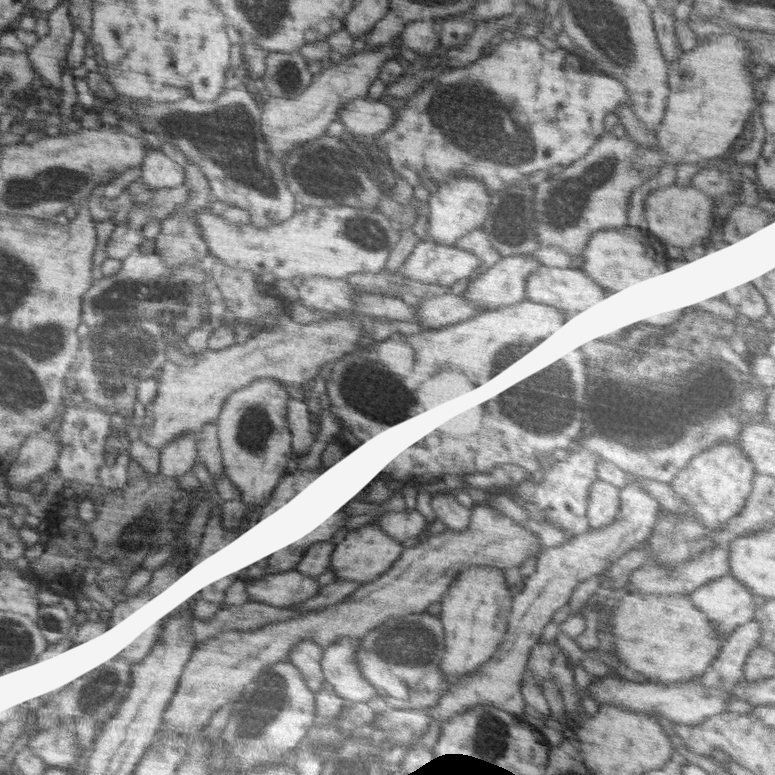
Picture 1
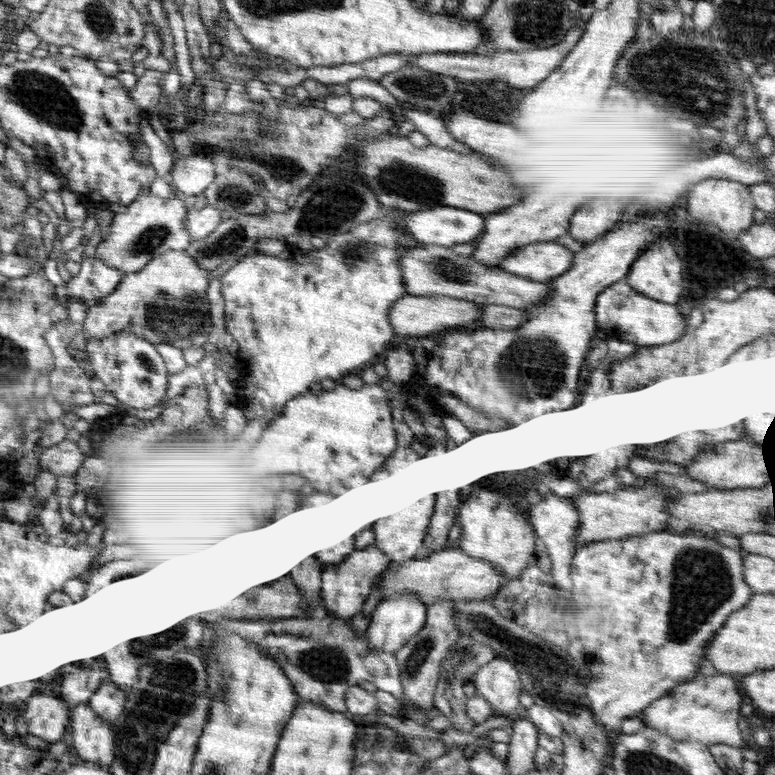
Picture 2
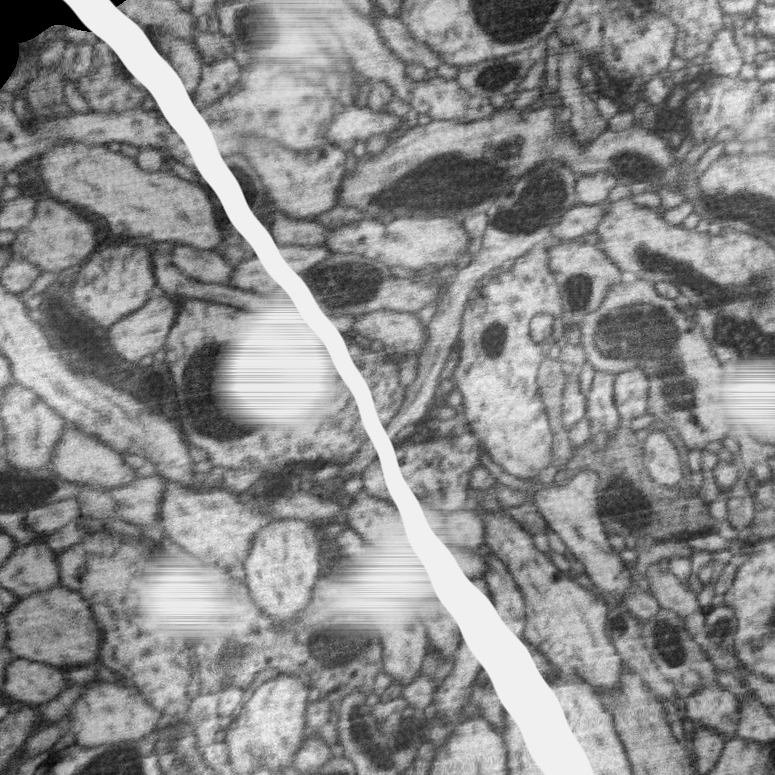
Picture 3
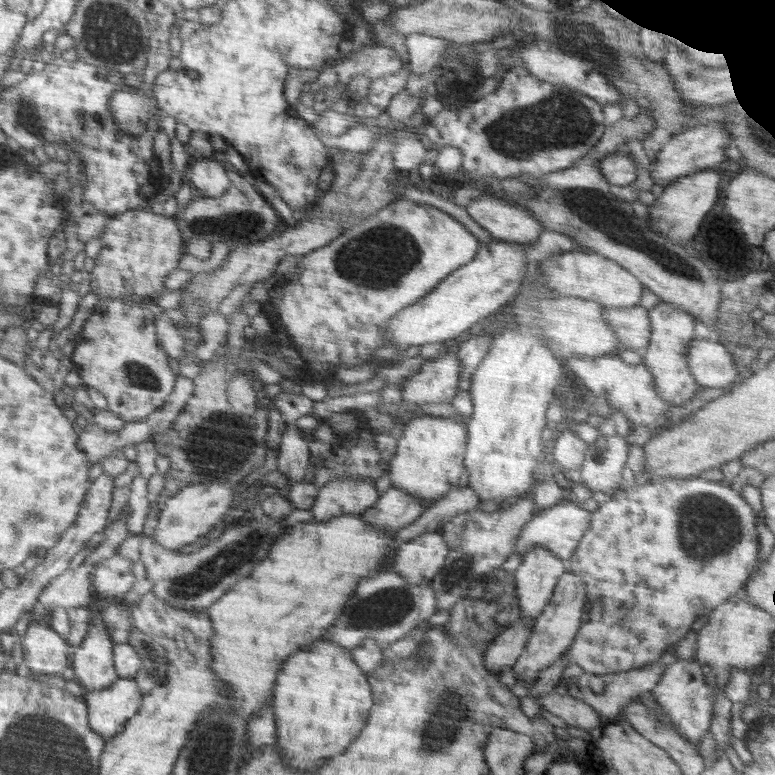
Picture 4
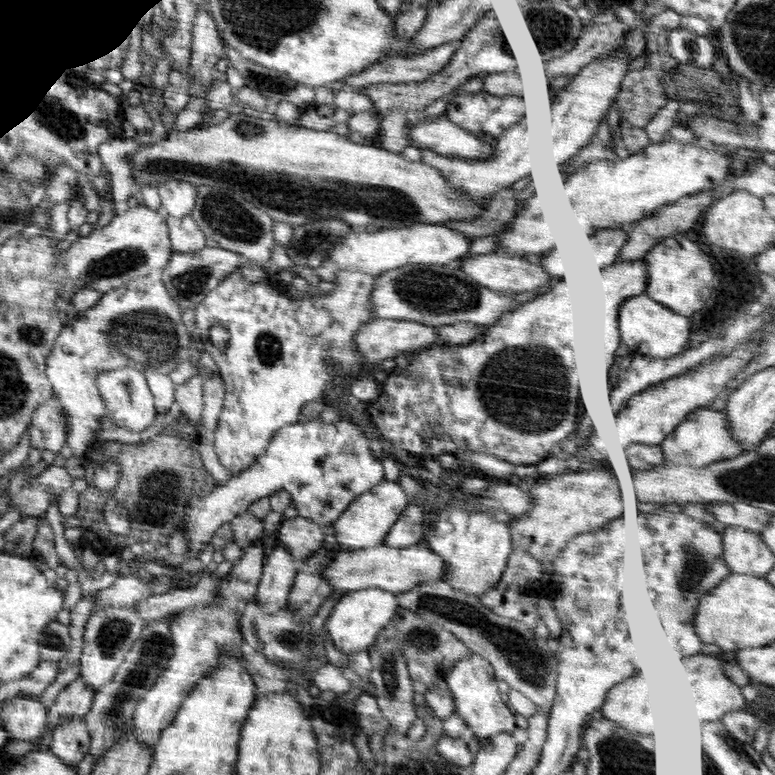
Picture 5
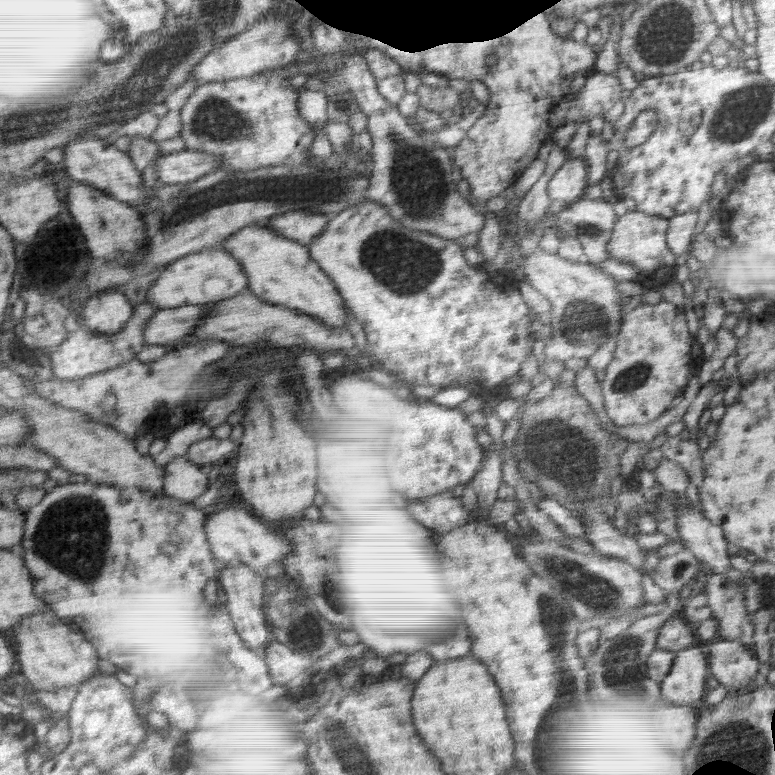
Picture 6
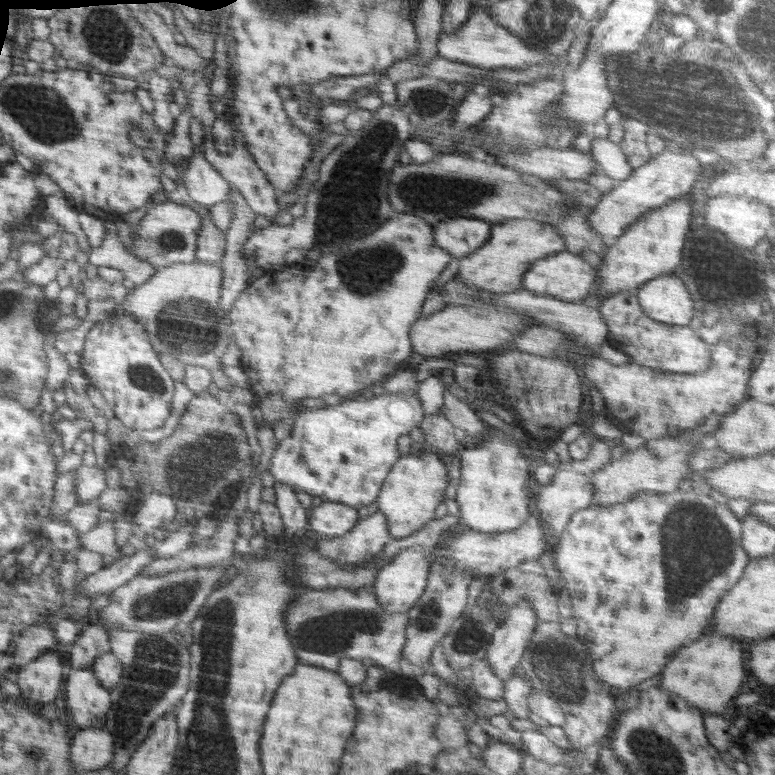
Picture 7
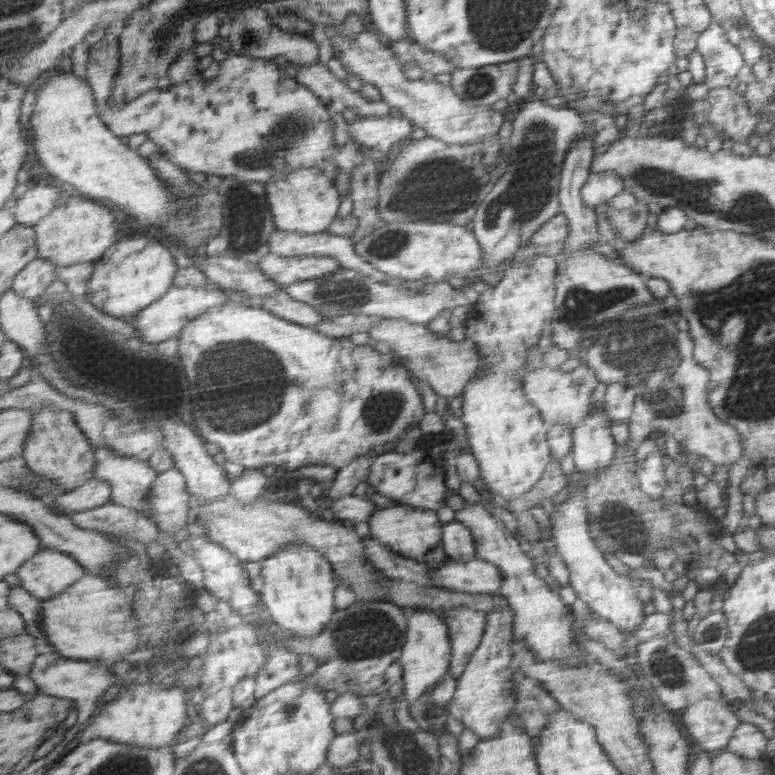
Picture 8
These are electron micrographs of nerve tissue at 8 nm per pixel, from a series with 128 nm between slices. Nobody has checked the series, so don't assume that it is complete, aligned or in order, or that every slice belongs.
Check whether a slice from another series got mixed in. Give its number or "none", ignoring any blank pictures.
none

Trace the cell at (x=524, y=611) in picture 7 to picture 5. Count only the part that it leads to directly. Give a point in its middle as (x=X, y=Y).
(x=479, y=702)

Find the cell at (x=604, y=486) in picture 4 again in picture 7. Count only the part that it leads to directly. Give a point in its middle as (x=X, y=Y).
(x=568, y=492)

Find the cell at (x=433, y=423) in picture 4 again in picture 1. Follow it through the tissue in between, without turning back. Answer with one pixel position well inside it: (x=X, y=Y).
(x=365, y=555)

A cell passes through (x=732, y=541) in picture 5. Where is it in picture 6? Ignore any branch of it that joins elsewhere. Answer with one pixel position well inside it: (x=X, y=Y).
(x=4, y=527)

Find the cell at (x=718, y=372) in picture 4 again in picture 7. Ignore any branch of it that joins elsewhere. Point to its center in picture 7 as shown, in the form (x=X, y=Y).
(x=676, y=350)

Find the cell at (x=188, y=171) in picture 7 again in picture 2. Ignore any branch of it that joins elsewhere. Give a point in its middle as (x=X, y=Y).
(x=193, y=175)

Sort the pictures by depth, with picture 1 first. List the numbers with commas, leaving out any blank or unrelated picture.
1, 8, 3, 5, 2, 7, 6, 4

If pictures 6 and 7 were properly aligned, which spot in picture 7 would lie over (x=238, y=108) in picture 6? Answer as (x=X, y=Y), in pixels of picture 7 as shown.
(x=536, y=108)

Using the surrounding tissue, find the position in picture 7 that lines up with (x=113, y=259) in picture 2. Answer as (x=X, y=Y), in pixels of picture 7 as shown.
(x=116, y=268)

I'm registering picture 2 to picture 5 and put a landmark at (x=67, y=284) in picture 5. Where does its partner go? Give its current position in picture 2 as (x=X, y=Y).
(x=84, y=271)

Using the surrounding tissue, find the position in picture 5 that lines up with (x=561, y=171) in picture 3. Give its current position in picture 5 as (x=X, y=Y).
(x=208, y=181)

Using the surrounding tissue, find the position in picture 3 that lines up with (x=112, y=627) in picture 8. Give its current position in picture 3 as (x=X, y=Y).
(x=99, y=635)

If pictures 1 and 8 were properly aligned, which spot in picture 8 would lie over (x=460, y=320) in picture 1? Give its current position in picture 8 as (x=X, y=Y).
(x=310, y=328)

